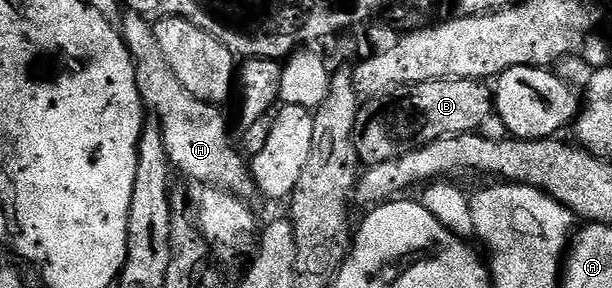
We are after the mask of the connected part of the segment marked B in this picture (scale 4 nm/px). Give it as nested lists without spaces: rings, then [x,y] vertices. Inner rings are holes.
[[[431,80],[421,84],[393,87],[387,94],[373,99],[367,105],[358,128],[356,152],[360,155],[361,165],[364,166],[390,162],[443,136],[464,135],[467,132],[479,133],[484,128],[483,124],[488,119],[493,119],[493,116],[494,92],[482,80]]]

